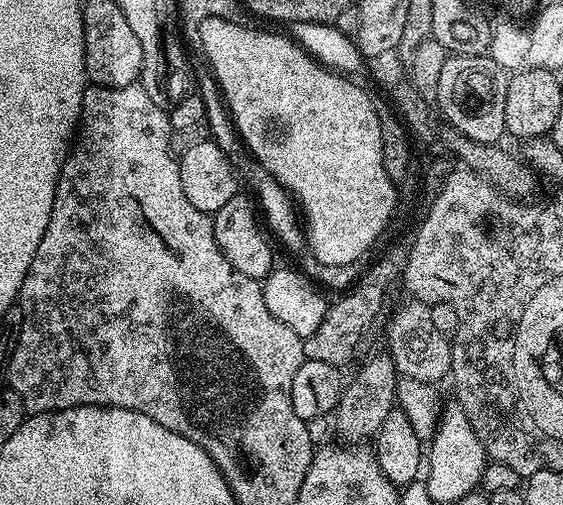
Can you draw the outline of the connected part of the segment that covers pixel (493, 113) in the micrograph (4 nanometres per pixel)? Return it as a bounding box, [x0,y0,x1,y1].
[436,54,510,144]

